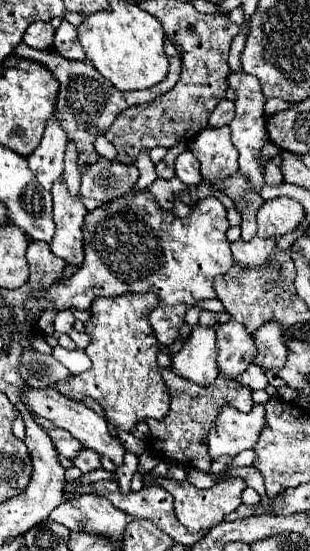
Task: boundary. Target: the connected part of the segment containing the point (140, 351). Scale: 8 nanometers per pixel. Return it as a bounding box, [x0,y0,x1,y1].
[57,293,169,437]

